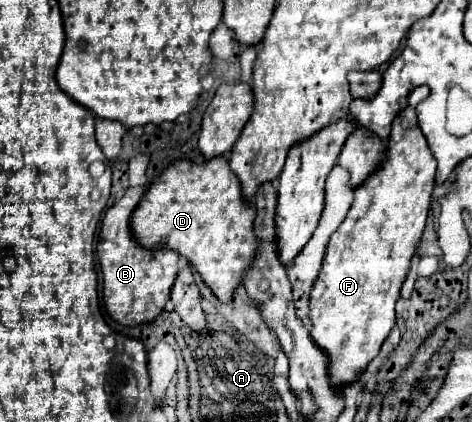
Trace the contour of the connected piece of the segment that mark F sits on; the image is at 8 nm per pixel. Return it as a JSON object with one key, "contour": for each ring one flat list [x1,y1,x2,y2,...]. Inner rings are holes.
{"contour":[[416,87,408,95,408,107,392,125,386,161,362,187,354,189,354,203,328,241,320,275,310,293,310,335,316,347,326,353,330,381,340,391,360,379,396,325,394,305,424,231,436,159,416,123,416,105,428,93,428,87]]}

